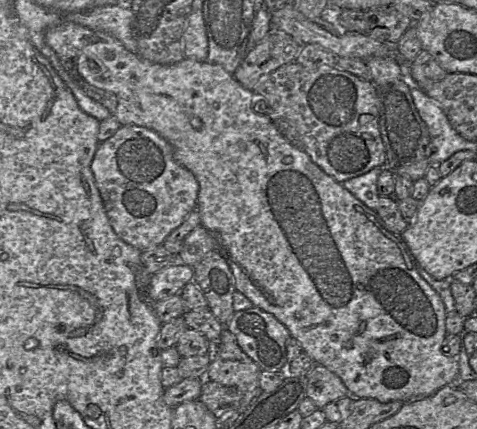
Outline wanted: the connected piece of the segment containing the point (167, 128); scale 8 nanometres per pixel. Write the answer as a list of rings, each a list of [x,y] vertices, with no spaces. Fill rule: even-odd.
[[[64,22],[47,29],[44,39],[45,44],[57,54],[64,68],[85,94],[105,106],[121,125],[146,127],[157,132],[171,144],[175,161],[192,172],[199,183],[196,209],[201,217],[201,225],[213,237],[215,250],[230,266],[236,290],[246,296],[255,307],[271,313],[284,324],[291,337],[298,340],[303,352],[313,358],[317,364],[325,366],[338,375],[351,396],[376,399],[382,403],[409,402],[424,399],[444,386],[457,384],[459,381],[458,358],[447,356],[442,351],[443,341],[447,335],[447,312],[444,303],[439,294],[420,275],[419,265],[402,239],[402,234],[389,231],[376,210],[368,208],[341,183],[316,165],[306,152],[291,144],[267,115],[255,112],[253,91],[244,88],[220,64],[187,57],[172,65],[152,63],[127,50],[112,35],[72,22]]]

